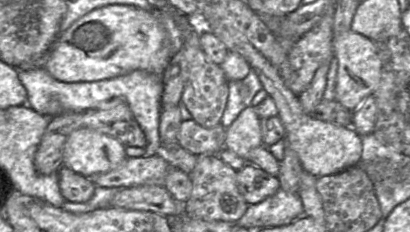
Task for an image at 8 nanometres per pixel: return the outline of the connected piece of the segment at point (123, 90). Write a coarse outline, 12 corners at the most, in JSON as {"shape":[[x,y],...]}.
{"shape":[[43,68],[18,70],[26,105],[44,116],[109,109],[125,101],[162,147],[163,76],[134,70],[67,83]]}

